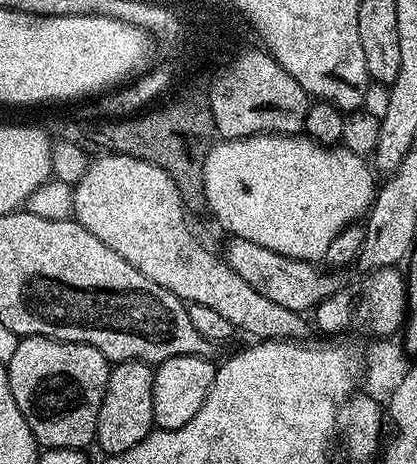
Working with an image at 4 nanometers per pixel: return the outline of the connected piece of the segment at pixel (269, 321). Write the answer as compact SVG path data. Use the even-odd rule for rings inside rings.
M104 153L88 165L85 176L74 183L73 189L73 218L80 226L93 232L101 244L113 248L121 260L133 264L141 276L153 280L153 284L161 284L169 292L183 299L187 304L205 304L214 308L220 316L225 316L229 324L235 326L236 331L244 330L252 334L255 340L307 340L313 334L313 326L307 322L298 310L281 308L281 304L273 304L266 296L261 296L257 288L245 284L245 280L222 257L210 254L201 243L195 239L193 231L187 227L188 211L183 204L183 197L179 194L177 184L157 164L149 160L141 160L124 154Z

